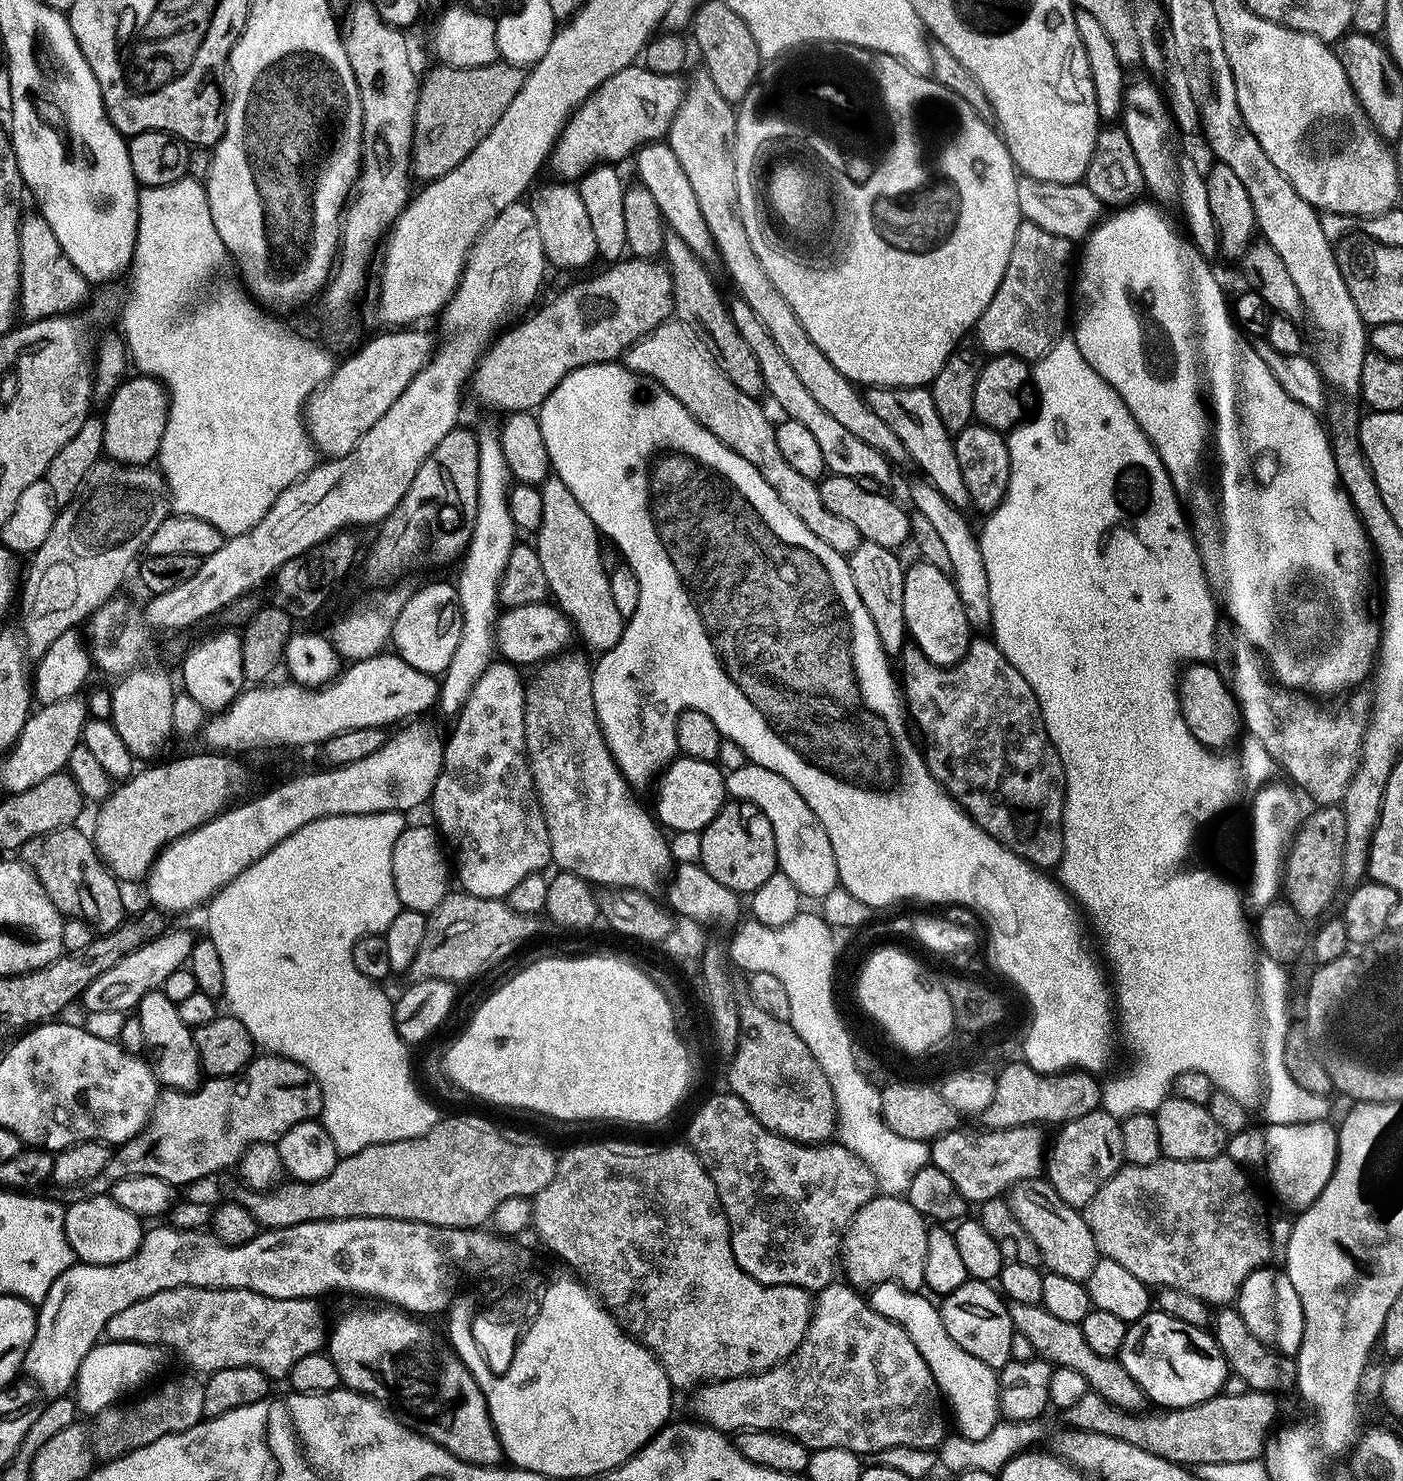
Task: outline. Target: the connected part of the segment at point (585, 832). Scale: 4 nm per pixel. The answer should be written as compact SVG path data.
M561 654L543 661L538 668L540 677L527 685L524 694L524 737L528 765L536 787L536 798L546 818L546 830L550 834L552 864L559 871L580 876L596 886L655 893L655 888L669 879L674 864L669 837L662 831L653 813L649 809L647 812L632 797L633 789L620 773L616 759L604 741L604 731L596 720L592 664L580 656L572 655Z

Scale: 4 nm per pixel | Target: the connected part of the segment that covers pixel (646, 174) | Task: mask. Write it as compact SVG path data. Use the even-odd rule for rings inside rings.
M667 142L645 144L639 152L635 153L635 160L636 172L640 175L637 176L638 183L646 190L650 190L654 202L658 202L658 210L664 217L665 225L670 229L671 235L682 238L682 242L686 242L686 246L694 250L699 260L715 261L717 259L716 244L708 232L702 212L698 210L698 200L694 198L694 188L686 178L686 170L682 170L682 162L678 162L674 150L670 150Z

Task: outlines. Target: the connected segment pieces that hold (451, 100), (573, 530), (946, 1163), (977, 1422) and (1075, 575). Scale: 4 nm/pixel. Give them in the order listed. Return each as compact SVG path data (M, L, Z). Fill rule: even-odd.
M497 62L477 68L436 66L425 80L423 77L416 98L411 175L420 182L431 182L461 164L474 146L490 134L498 118L506 114L506 106L514 102L514 94L522 90L525 75L523 68Z
M549 475L539 485L542 498L542 522L534 533L534 547L538 562L546 573L551 599L572 622L575 633L585 640L596 654L609 652L624 633L626 618L618 614L610 595L609 569L600 557L602 537L597 532L590 514L578 506L578 498L570 494L570 486L555 475Z
M1020 1122L1010 1128L999 1130L979 1130L980 1132L960 1132L953 1130L937 1136L931 1141L932 1159L930 1163L964 1195L964 1199L969 1202L983 1202L995 1200L1003 1197L1005 1193L1023 1184L1025 1180L1039 1180L1046 1168L1046 1140L1044 1144L1044 1132L1040 1128L1035 1128L1035 1123Z
M877 1284L870 1292L872 1308L887 1320L902 1326L902 1330L910 1334L910 1342L918 1346L918 1354L922 1354L936 1387L940 1389L941 1397L950 1412L952 1407L956 1415L955 1431L971 1440L986 1438L990 1430L998 1427L1001 1419L996 1372L986 1366L986 1362L974 1358L974 1354L966 1354L966 1350L962 1350L962 1346L958 1346L958 1342L946 1334L946 1326L942 1326L940 1321L939 1307L935 1303L931 1304L927 1298L927 1295L908 1292L896 1284Z
M1061 338L1057 340L1056 345L1042 359L1035 361L1034 388L1035 384L1037 390L1040 391L1040 409L1037 410L1036 417L1032 421L1029 419L1027 422L1021 422L1007 433L1006 439L1010 450L1010 482L1002 502L993 512L987 513L985 520L988 521L985 522L984 529L979 529L978 539L982 558L985 560L986 576L989 579L990 606L992 607L991 635L994 637L996 645L1002 650L1002 654L1006 654L1006 658L1016 667L1018 674L1022 674L1022 678L1026 678L1026 682L1030 682L1030 686L1038 698L1038 706L1042 710L1042 718L1044 719L1050 742L1058 750L1058 758L1062 758L1062 770L1064 771L1064 853L1058 865L1058 873L1060 872L1058 883L1072 897L1073 901L1083 909L1087 919L1090 921L1091 931L1093 928L1096 931L1097 938L1100 939L1101 949L1099 948L1099 951L1102 956L1102 951L1104 951L1105 957L1103 956L1103 959L1106 961L1106 968L1110 973L1110 983L1114 989L1114 1008L1118 1013L1118 1032L1119 1035L1120 1032L1124 1035L1124 1044L1132 1051L1132 1069L1129 1070L1128 1076L1120 1076L1117 1080L1112 1080L1109 1084L1105 1083L1103 1085L1103 1111L1117 1118L1142 1114L1143 1112L1155 1114L1158 1106L1162 1106L1162 1102L1168 1099L1176 1076L1186 1070L1198 1070L1198 1074L1206 1074L1206 1078L1210 1078L1212 1085L1219 1091L1230 1094L1230 1098L1238 1098L1238 1102L1242 1102L1242 1106L1247 1108L1249 1113L1256 1115L1257 1112L1262 1118L1261 1121L1270 1124L1305 1124L1306 1122L1325 1119L1329 1115L1327 1113L1327 1103L1329 1101L1325 1097L1315 1096L1306 1090L1302 1090L1302 1086L1298 1086L1298 1082L1294 1082L1294 1078L1290 1078L1290 1070L1286 1070L1284 1047L1286 1046L1290 1021L1288 1021L1288 976L1284 973L1287 972L1285 965L1274 962L1274 958L1270 958L1270 954L1266 954L1261 950L1253 929L1250 927L1250 920L1244 917L1246 904L1242 899L1241 889L1239 892L1228 881L1228 876L1224 873L1224 847L1232 840L1232 832L1228 829L1228 823L1231 822L1232 815L1236 812L1236 807L1244 799L1245 803L1249 798L1256 795L1259 788L1263 788L1265 784L1273 779L1272 771L1277 771L1278 765L1272 761L1270 754L1266 752L1266 746L1262 746L1262 742L1258 742L1258 738L1249 735L1245 735L1239 741L1238 747L1235 749L1235 752L1237 751L1236 756L1228 756L1232 754L1217 754L1211 748L1204 748L1198 742L1198 738L1194 738L1194 734L1190 734L1190 730L1180 713L1180 698L1176 695L1178 677L1182 671L1180 660L1184 660L1183 662L1208 662L1218 652L1218 641L1216 638L1218 601L1212 588L1208 585L1208 579L1204 573L1200 558L1200 551L1196 549L1196 542L1192 535L1189 517L1181 505L1179 496L1176 495L1174 486L1168 477L1168 472L1164 469L1163 462L1158 458L1154 446L1146 438L1144 431L1138 426L1134 414L1130 414L1130 410L1126 406L1126 402L1122 402L1118 390L1114 390L1114 386L1110 386L1110 382L1106 382L1106 378L1102 378L1098 374L1098 370L1094 370L1094 366L1090 366L1090 362L1086 362L1086 358L1082 358L1082 350L1078 350L1075 339Z

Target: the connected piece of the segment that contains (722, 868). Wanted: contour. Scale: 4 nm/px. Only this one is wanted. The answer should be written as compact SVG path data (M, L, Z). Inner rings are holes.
M729 799L720 807L716 817L704 827L700 838L701 856L698 862L706 870L706 874L714 878L714 882L722 882L722 886L726 886L731 892L753 894L778 870L774 846L774 826L770 826L770 818L766 818L766 814L762 814L762 810L758 810L758 806L750 802Z

